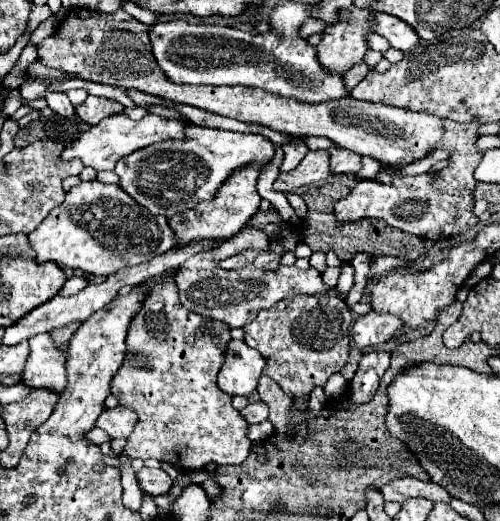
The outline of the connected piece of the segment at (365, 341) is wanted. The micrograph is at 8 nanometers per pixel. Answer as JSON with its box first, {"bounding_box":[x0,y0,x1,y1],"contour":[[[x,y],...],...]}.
{"bounding_box":[351,313,403,349],"contour":[[[367,313],[361,315],[353,327],[351,327],[351,337],[357,343],[359,349],[363,347],[375,347],[379,343],[385,343],[393,337],[393,333],[403,327],[403,321],[399,321],[397,317],[391,315],[381,315],[381,313]]]}

